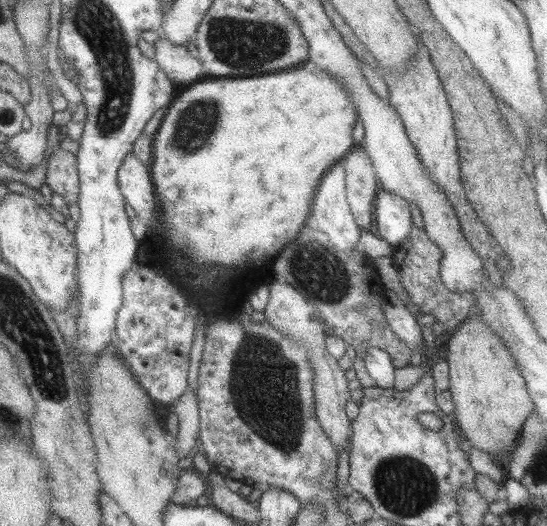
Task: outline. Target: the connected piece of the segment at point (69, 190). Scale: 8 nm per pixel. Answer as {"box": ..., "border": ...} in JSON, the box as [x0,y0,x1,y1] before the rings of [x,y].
{"box":[46,147,79,203],"border":[[[57,147],[50,154],[46,166],[46,184],[67,203],[79,201],[79,170],[76,156],[72,152]]]}

